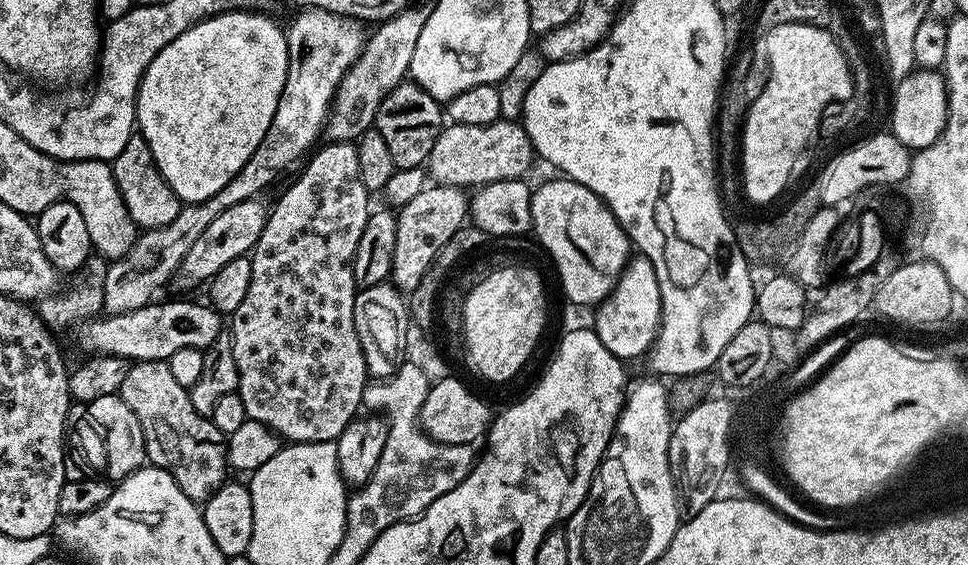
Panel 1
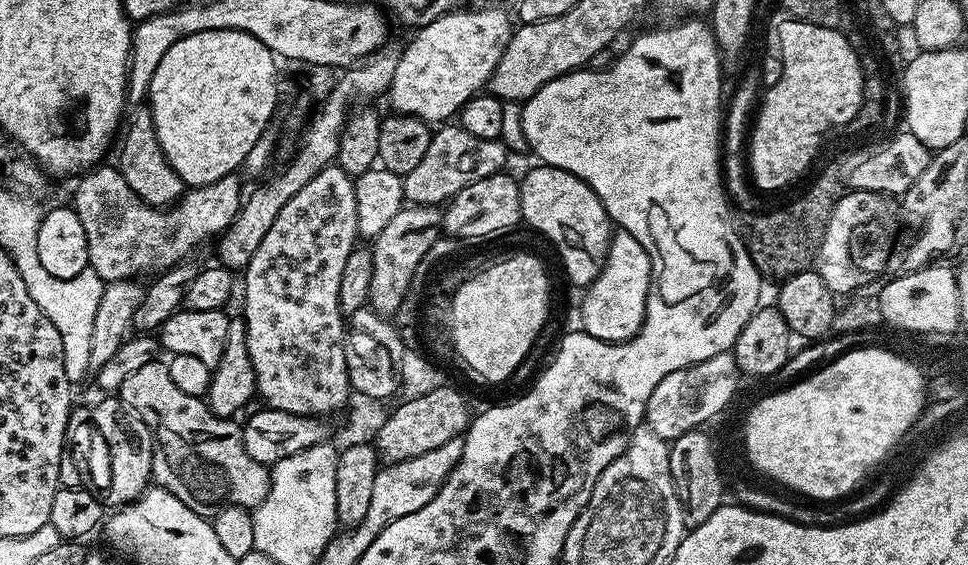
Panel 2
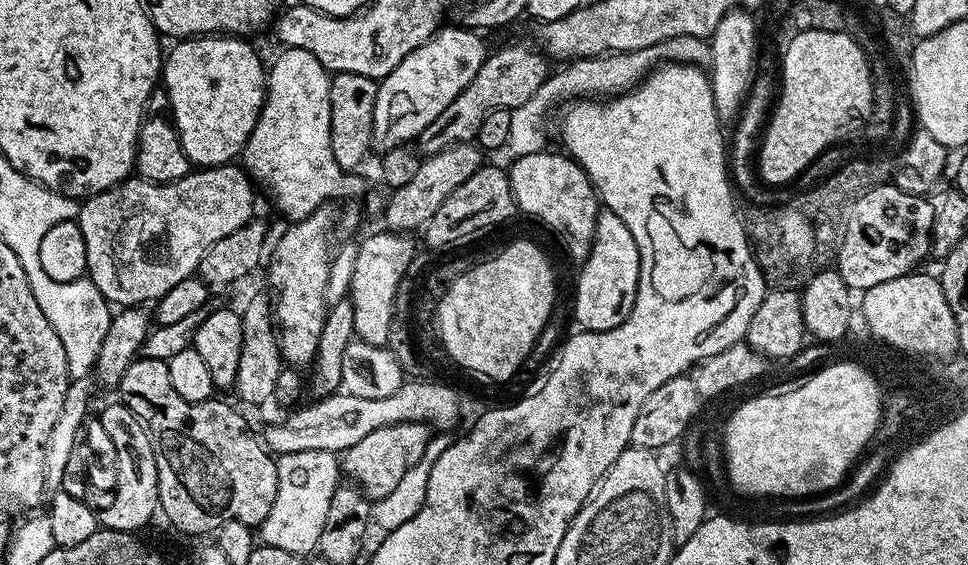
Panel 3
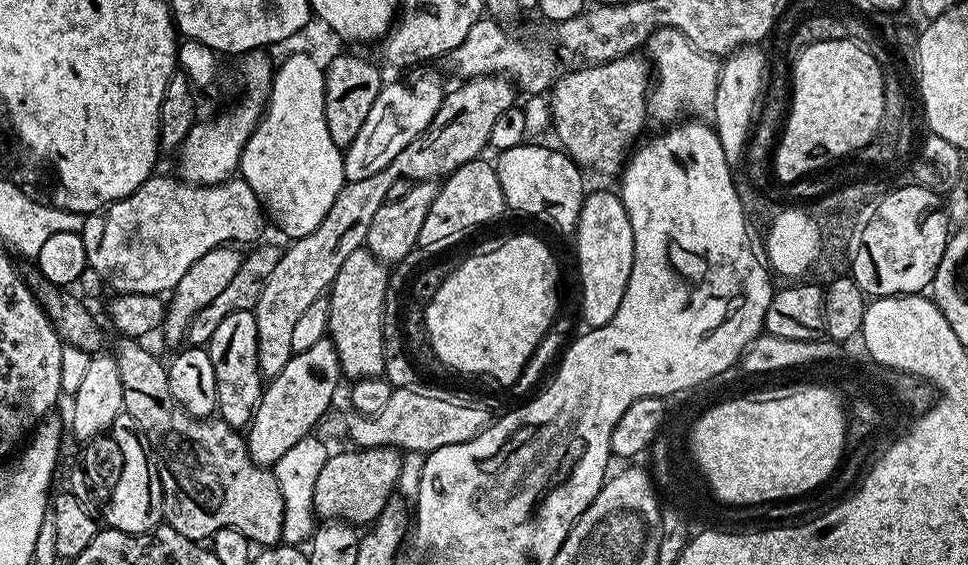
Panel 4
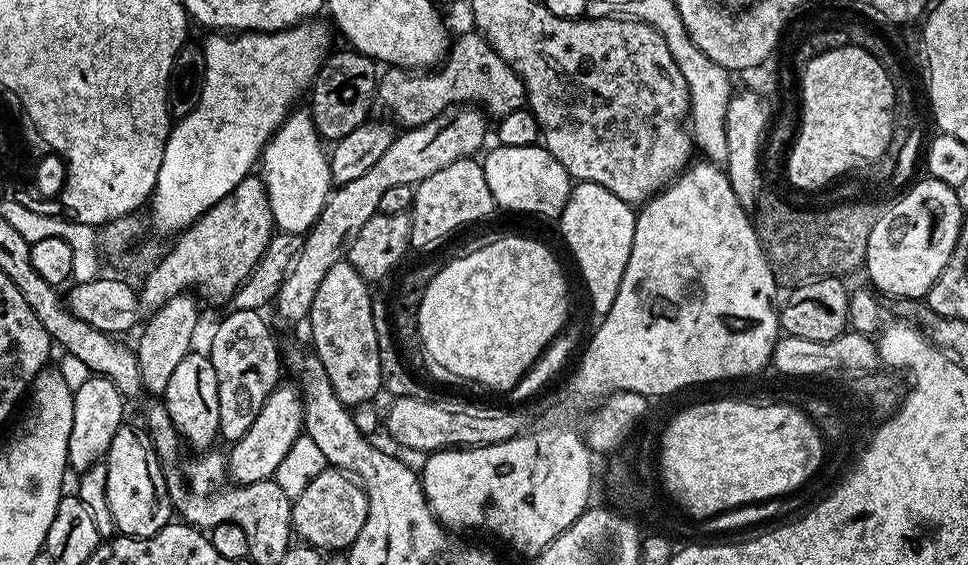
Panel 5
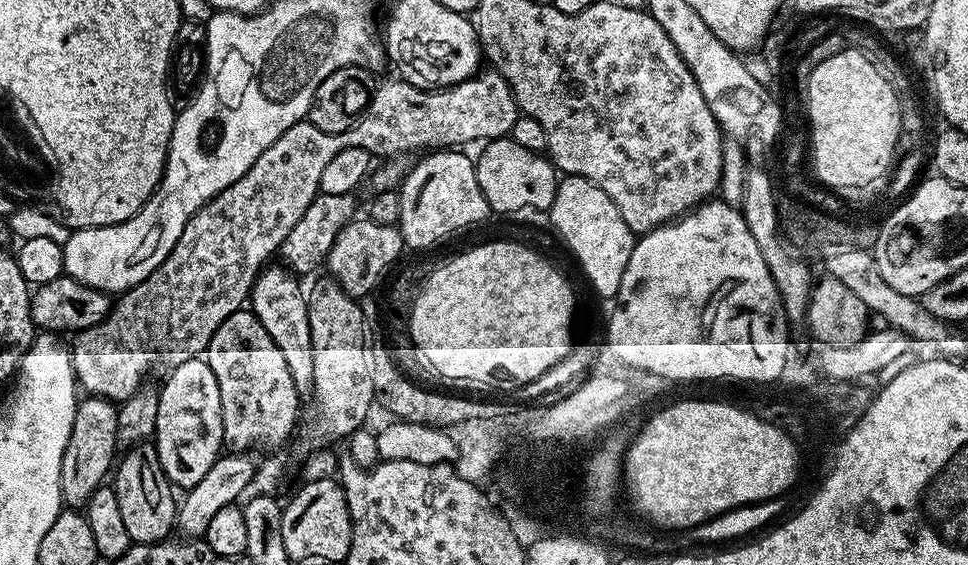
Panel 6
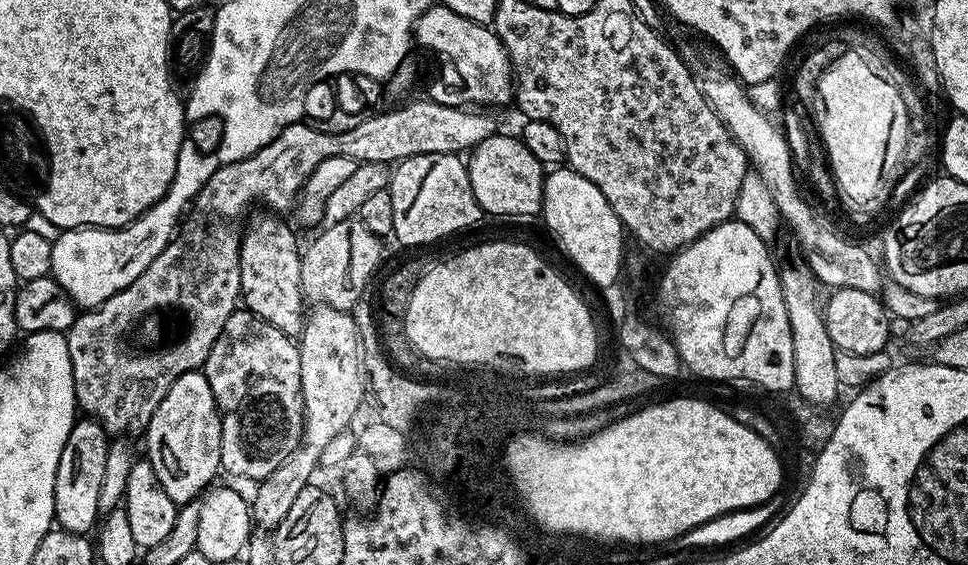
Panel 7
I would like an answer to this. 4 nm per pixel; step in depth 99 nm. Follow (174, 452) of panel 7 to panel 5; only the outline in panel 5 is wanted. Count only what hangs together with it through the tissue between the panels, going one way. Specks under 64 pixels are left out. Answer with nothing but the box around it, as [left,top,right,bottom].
[162,354,218,450]

